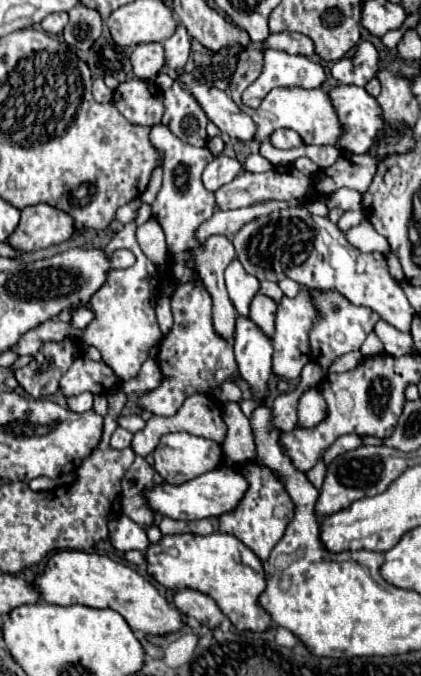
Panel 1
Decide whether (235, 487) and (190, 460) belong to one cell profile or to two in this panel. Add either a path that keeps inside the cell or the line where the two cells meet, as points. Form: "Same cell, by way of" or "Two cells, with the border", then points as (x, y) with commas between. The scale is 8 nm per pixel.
Two cells, with the border (177, 485), (185, 484), (186, 481), (193, 480), (194, 477), (201, 476), (202, 473), (212, 472), (213, 470), (218, 470), (221, 466), (225, 466)

